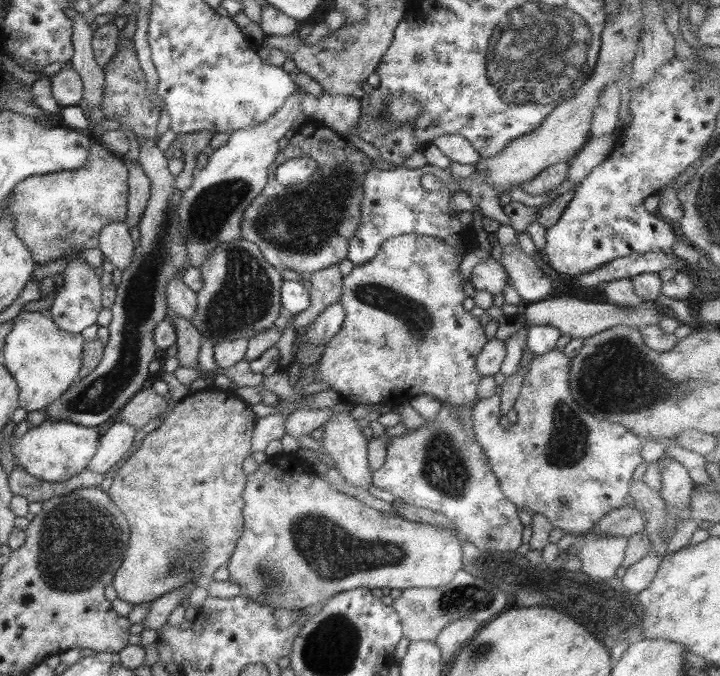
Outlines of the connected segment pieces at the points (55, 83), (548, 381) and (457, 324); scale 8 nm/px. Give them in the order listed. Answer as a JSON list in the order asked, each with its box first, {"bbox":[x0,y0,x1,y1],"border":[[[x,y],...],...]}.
[{"bbox":[50,63,83,108],"border":[[[69,63],[50,77],[50,81],[53,99],[59,108],[80,104],[83,96],[83,84]]]},{"bbox":[469,349,645,536],"border":[[[557,349],[533,356],[516,398],[517,420],[509,425],[509,429],[499,426],[500,397],[497,393],[475,402],[471,406],[469,417],[475,441],[487,457],[503,496],[514,504],[515,508],[523,508],[532,515],[545,516],[549,524],[553,524],[553,528],[581,536],[591,530],[607,512],[625,504],[631,474],[637,464],[645,461],[640,455],[644,440],[631,434],[624,426],[605,419],[595,419],[579,407],[570,397],[567,379],[569,368],[570,358]]]},{"bbox":[293,234,488,405],"border":[[[403,234],[393,238],[387,238],[387,241],[381,242],[379,251],[374,258],[369,259],[361,265],[354,265],[349,274],[342,277],[341,294],[339,304],[343,307],[344,319],[337,334],[333,335],[327,342],[323,354],[319,356],[319,362],[315,366],[303,368],[297,375],[297,386],[293,388],[294,392],[300,395],[308,393],[311,384],[326,384],[329,390],[335,391],[343,401],[358,404],[379,404],[379,402],[390,401],[394,404],[401,403],[407,398],[417,395],[431,395],[447,405],[463,405],[469,401],[475,401],[477,385],[480,385],[481,376],[475,368],[475,361],[483,345],[488,341],[484,335],[484,328],[468,311],[462,307],[462,302],[466,299],[463,293],[461,276],[459,275],[459,262],[461,262],[464,252],[458,252],[454,246],[449,246],[439,238],[421,236],[419,234]]]}]

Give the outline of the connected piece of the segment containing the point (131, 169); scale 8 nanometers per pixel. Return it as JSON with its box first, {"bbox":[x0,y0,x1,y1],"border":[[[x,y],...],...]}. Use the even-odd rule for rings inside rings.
{"bbox":[124,164,150,228],"border":[[[129,164],[126,166],[128,178],[128,199],[126,206],[126,217],[124,223],[128,228],[138,226],[140,218],[145,210],[147,199],[150,195],[150,181],[143,175],[140,165]]]}

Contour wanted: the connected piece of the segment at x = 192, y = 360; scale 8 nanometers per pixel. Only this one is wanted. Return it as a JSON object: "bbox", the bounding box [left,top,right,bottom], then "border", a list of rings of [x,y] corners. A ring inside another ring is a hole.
{"bbox":[167,312,202,368],"border":[[[172,312],[167,315],[170,315],[175,329],[178,366],[194,368],[197,365],[197,354],[202,343],[199,332],[195,330],[195,326],[191,326],[189,320],[179,318]]]}

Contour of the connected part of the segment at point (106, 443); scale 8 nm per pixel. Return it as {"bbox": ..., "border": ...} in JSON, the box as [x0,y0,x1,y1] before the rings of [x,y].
{"bbox":[87,421,135,473],"border":[[[121,421],[109,426],[98,438],[98,445],[93,457],[89,460],[87,469],[93,473],[105,473],[130,449],[135,436],[135,429]]]}

